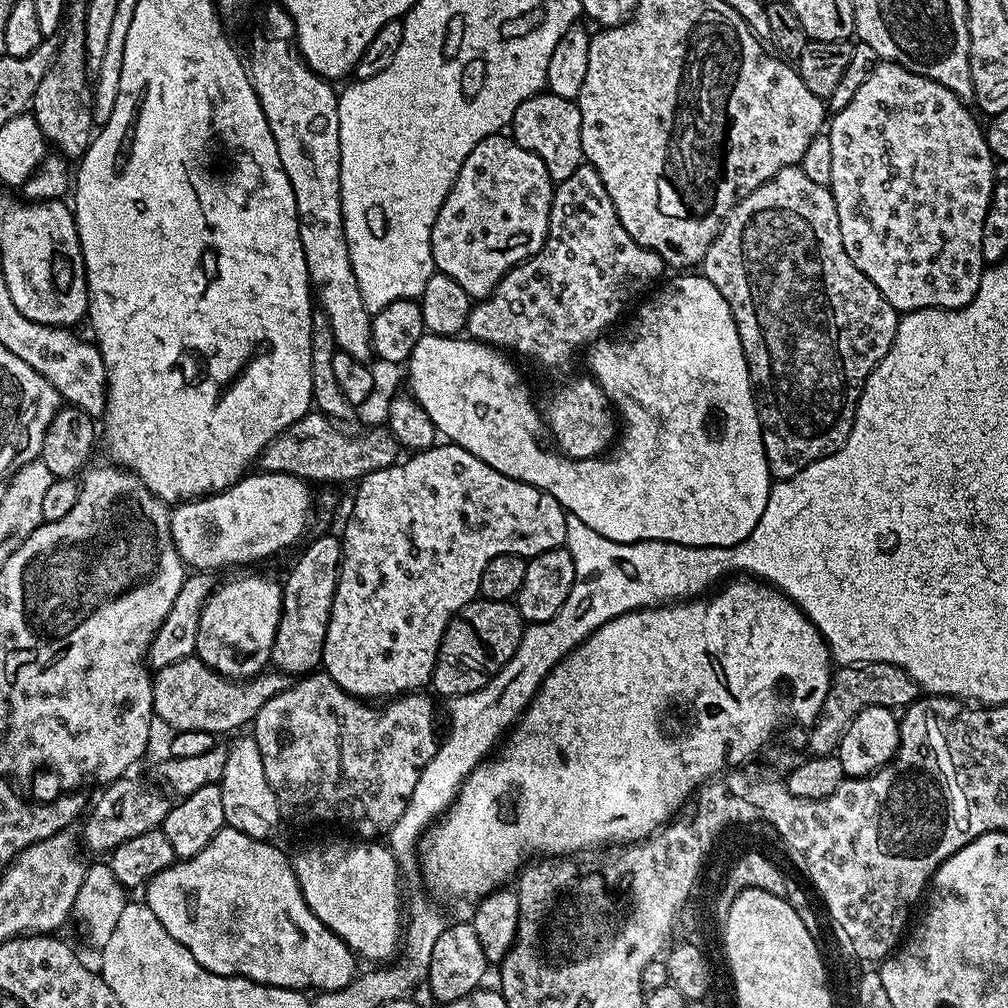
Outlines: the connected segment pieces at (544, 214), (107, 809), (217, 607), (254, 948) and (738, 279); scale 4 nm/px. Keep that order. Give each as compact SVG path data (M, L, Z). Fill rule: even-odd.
M504 134L488 136L462 162L462 170L446 194L432 227L432 257L437 272L446 274L466 290L469 298L483 298L496 289L496 283L510 269L539 252L548 237L548 215L552 205L554 182L538 154L522 150L515 140Z
M132 778L112 781L101 791L104 793L97 798L96 805L93 808L91 805L90 811L83 821L83 824L85 823L84 836L82 832L82 844L87 851L89 848L92 852L111 853L112 849L122 846L122 842L130 842L130 838L138 838L138 834L146 834L163 825L173 801L167 800L159 792L161 789L155 783L152 783L153 785L143 784L140 780L128 779Z
M252 572L249 576L236 576L225 584L217 583L204 604L198 622L198 642L195 655L206 666L221 672L233 680L247 680L249 676L257 676L269 667L274 646L274 634L278 634L278 622L282 614L282 588L268 576L259 576Z
M225 826L220 829L218 834L214 834L211 842L197 856L192 856L189 860L177 859L176 863L170 865L166 870L154 874L154 878L149 880L143 889L142 895L145 896L143 899L148 908L154 910L154 918L158 918L158 922L162 922L162 926L166 926L166 934L170 934L170 938L178 938L178 942L182 942L182 946L186 946L186 950L190 950L190 954L194 954L194 962L198 962L198 966L202 966L214 974L245 976L254 982L262 982L270 986L319 990L321 992L344 988L358 975L357 957L348 949L346 942L342 942L342 938L338 938L338 934L330 931L314 914L314 910L310 910L310 906L306 906L306 898L302 898L302 890L298 886L298 878L295 870L292 869L291 859L287 855L284 857L283 850L275 848L268 840L255 840L238 830Z
M783 168L774 174L758 190L746 194L732 208L732 213L724 220L720 233L714 238L710 250L706 250L702 261L702 275L714 286L718 286L718 294L726 298L730 305L730 314L734 314L734 322L738 326L738 338L742 342L744 357L748 363L748 373L752 379L752 390L759 405L760 433L764 443L764 453L768 459L768 471L776 480L788 480L798 470L818 462L822 458L832 456L844 443L852 429L856 417L856 404L860 401L860 392L864 389L864 381L876 368L880 361L890 350L894 342L894 334L898 330L900 316L896 308L882 298L878 286L850 262L850 254L846 254L846 246L842 246L842 230L838 226L838 206L834 206L831 187L819 184L806 178L804 171L799 168Z

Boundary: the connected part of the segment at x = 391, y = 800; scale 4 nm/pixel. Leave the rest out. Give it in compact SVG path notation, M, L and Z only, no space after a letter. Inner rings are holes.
M317 670L289 683L288 688L282 690L282 694L270 698L270 702L266 702L266 706L262 706L262 710L258 710L256 715L254 739L258 750L262 754L262 766L266 766L266 778L276 795L281 817L285 821L293 820L296 824L345 824L346 827L353 828L356 831L353 833L357 837L383 837L388 829L394 826L394 822L398 822L398 818L402 818L402 810L406 810L406 806L410 802L410 794L414 794L414 786L418 784L418 778L422 774L426 762L430 762L430 758L434 758L438 747L438 735L436 736L436 728L432 725L433 697L424 695L428 694L423 691L409 692L389 699L379 706L373 706L371 703L361 700L358 696L351 696L349 692L342 690L342 686L338 686L338 682L334 682L323 671Z

